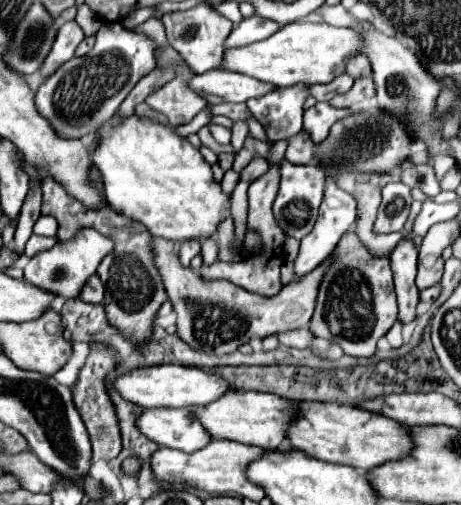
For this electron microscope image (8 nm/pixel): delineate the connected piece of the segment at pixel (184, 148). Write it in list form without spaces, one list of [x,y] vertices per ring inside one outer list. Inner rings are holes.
[[[114,115],[104,127],[98,129],[98,135],[100,145],[92,153],[92,161],[102,173],[106,199],[114,211],[136,223],[142,223],[154,237],[168,239],[174,243],[192,239],[204,241],[218,235],[218,227],[222,223],[222,209],[230,201],[230,195],[226,195],[220,183],[214,181],[210,165],[204,161],[196,147],[192,147],[186,139],[178,137],[170,127],[154,123],[150,119],[140,119],[136,115],[120,119],[120,123]]]

